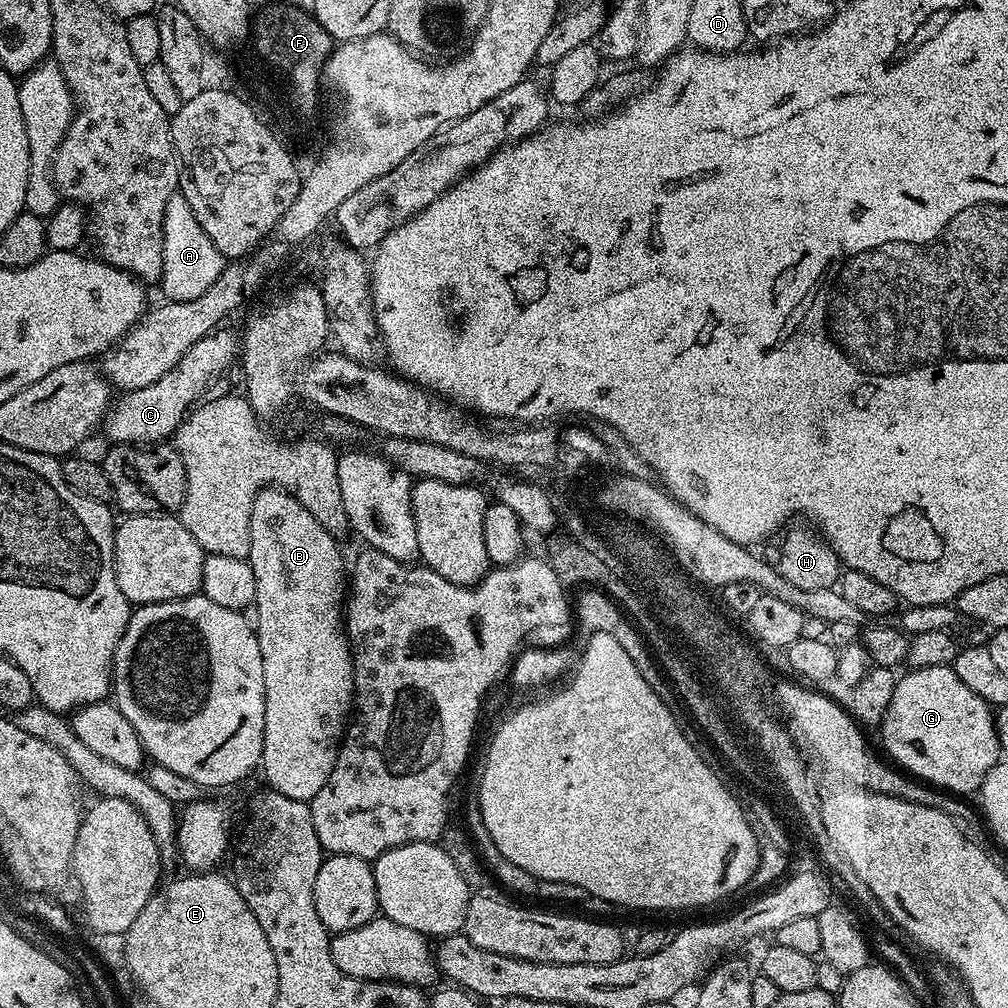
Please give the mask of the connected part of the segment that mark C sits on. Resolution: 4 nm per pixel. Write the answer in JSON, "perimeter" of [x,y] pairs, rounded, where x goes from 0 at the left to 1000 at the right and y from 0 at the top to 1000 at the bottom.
{"perimeter":[[[219,323],[208,332],[192,339],[192,343],[188,343],[188,347],[185,347],[185,351],[181,351],[181,355],[177,355],[177,363],[165,367],[165,371],[161,371],[161,375],[157,379],[153,379],[149,383],[141,383],[132,389],[122,390],[108,404],[107,412],[103,414],[101,429],[108,433],[108,438],[111,440],[136,442],[166,438],[185,416],[191,402],[202,393],[201,389],[233,357],[235,360],[240,349],[240,337],[236,329],[226,324]]]}

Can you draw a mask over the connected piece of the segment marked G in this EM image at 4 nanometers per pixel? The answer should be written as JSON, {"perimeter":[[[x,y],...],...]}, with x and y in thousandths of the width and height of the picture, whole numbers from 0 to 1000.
{"perimeter":[[[939,659],[907,663],[898,668],[898,671],[894,670],[890,674],[877,715],[871,719],[878,744],[890,754],[885,753],[898,767],[930,783],[944,788],[967,787],[976,769],[993,753],[985,703],[973,690],[966,688],[966,685],[962,685],[962,681],[958,681],[958,677],[954,677],[954,673],[950,673],[950,669],[946,669],[946,665]]]}

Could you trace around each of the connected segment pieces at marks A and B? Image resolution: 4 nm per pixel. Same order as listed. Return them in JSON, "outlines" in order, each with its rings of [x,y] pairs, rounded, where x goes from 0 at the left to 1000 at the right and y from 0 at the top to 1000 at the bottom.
{"outlines":[[[[176,192],[165,200],[163,213],[163,239],[161,240],[161,272],[159,278],[163,282],[163,290],[170,300],[188,300],[192,296],[204,292],[212,280],[216,280],[216,272],[220,272],[224,256],[204,236],[204,228],[196,224],[196,216],[192,216],[192,208],[188,208],[188,197],[186,193]]],[[[262,483],[252,494],[248,507],[248,546],[245,558],[252,565],[252,581],[254,597],[252,600],[252,622],[256,633],[256,645],[260,645],[260,673],[264,681],[264,720],[262,721],[262,749],[260,751],[260,767],[265,781],[276,784],[276,788],[284,788],[284,792],[296,792],[307,796],[323,780],[323,772],[327,772],[327,764],[331,764],[333,749],[337,746],[337,737],[351,702],[353,682],[351,681],[351,665],[349,664],[349,643],[345,639],[343,626],[343,560],[337,549],[334,533],[329,532],[315,518],[312,510],[300,502],[289,488],[283,484]]]]}

